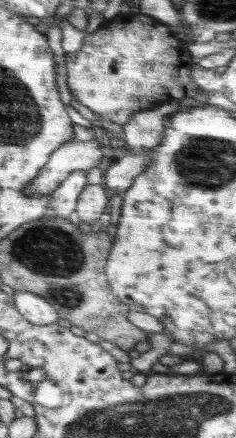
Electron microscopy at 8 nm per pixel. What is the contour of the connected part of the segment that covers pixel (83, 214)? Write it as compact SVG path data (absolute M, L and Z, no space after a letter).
M87 184L78 197L75 212L81 222L91 223L98 220L109 205L109 195L103 184Z

